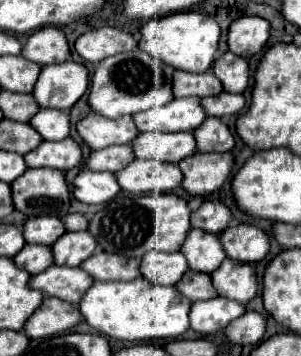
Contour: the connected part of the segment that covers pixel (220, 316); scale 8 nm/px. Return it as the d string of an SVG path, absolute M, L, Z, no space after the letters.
M227 297L195 301L189 313L191 329L203 335L211 335L225 329L233 319L241 317L243 313L245 313L245 305L235 303L233 299L227 299Z

